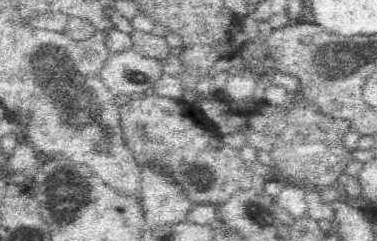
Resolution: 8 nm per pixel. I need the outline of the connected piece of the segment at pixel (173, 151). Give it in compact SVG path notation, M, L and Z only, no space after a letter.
M152 92L139 93L120 108L120 122L124 122L124 134L128 134L128 146L132 146L134 154L142 156L158 156L170 169L176 183L184 189L184 193L195 204L212 203L221 205L230 200L240 189L248 189L252 184L255 171L242 160L240 150L221 141L221 133L217 126L210 122L195 102L166 98Z

